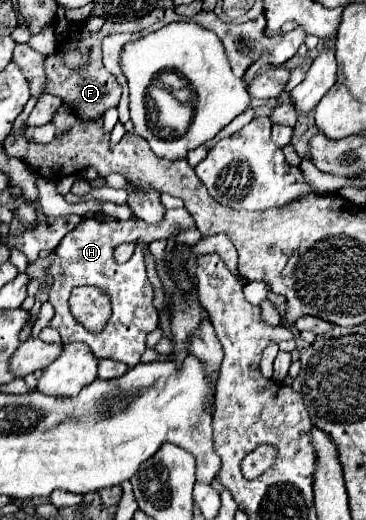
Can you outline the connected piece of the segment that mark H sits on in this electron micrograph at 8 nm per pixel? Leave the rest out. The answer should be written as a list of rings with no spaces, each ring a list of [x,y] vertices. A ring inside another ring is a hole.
[[[181,208],[181,210],[167,210],[165,220],[161,224],[147,224],[139,218],[129,218],[125,222],[123,220],[113,220],[113,222],[83,220],[73,232],[69,232],[53,252],[53,260],[49,266],[49,272],[55,280],[48,299],[55,308],[55,316],[49,326],[61,334],[61,342],[63,344],[83,342],[91,348],[91,352],[97,358],[113,358],[113,360],[125,362],[129,368],[139,364],[139,358],[147,348],[145,338],[149,332],[157,328],[157,320],[159,320],[159,314],[153,306],[153,288],[151,288],[151,282],[147,280],[147,272],[143,264],[143,246],[147,246],[157,238],[171,238],[177,226],[185,230],[193,224],[195,224],[193,216],[185,208]],[[135,240],[141,240],[143,246],[137,246],[135,254],[125,264],[115,262],[113,258],[115,246],[123,242],[135,242]],[[83,284],[103,288],[111,296],[113,314],[107,326],[99,334],[87,332],[81,324],[77,324],[77,320],[69,312],[69,304],[67,304],[69,292],[75,286],[83,286]]]

